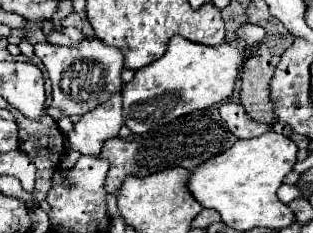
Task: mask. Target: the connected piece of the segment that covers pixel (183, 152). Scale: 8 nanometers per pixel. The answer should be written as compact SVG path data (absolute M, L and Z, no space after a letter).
M207 108L201 112L181 116L169 124L157 126L143 134L135 134L131 138L119 138L119 136L111 138L105 142L105 146L99 154L99 158L105 158L109 162L105 190L109 194L115 194L119 190L119 186L123 184L125 176L141 178L141 176L155 174L159 170L175 168L175 166L193 170L195 164L203 164L211 156L225 152L235 142L237 142L237 138L227 130L217 108Z

